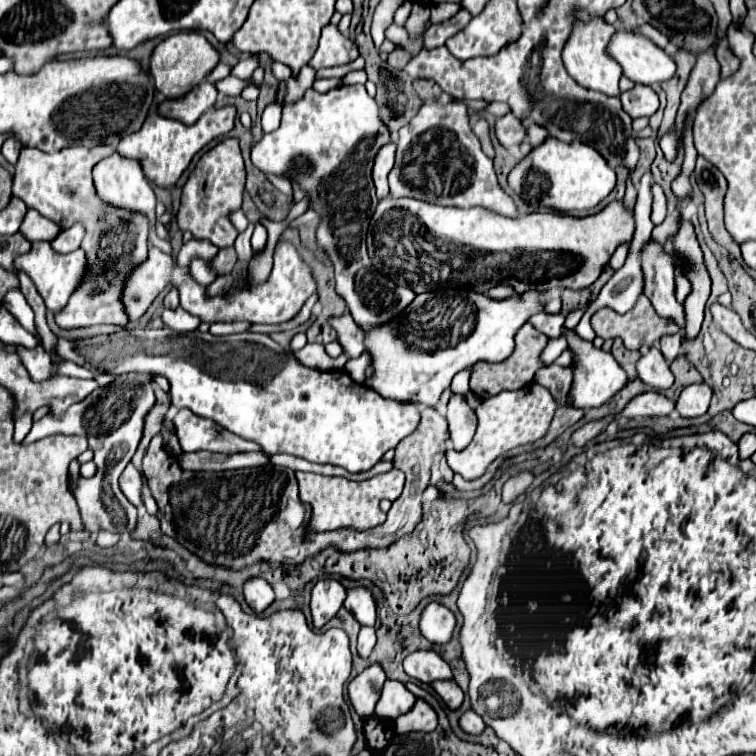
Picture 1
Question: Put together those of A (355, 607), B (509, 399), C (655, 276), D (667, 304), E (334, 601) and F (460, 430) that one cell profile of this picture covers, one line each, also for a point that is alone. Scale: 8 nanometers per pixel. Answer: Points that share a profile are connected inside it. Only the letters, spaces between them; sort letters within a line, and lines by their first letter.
A
B
C D
E
F

